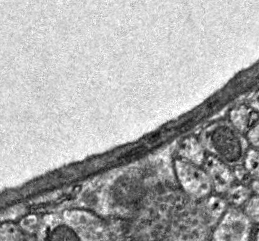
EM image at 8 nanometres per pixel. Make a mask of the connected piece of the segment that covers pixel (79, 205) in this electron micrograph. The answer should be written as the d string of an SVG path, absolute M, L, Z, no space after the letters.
M180 134L168 144L151 151L138 160L26 201L32 202L32 206L27 211L30 211L30 214L42 216L65 210L87 210L105 221L110 219L130 221L148 191L157 186L180 188L173 161L177 147L184 138L185 134Z

